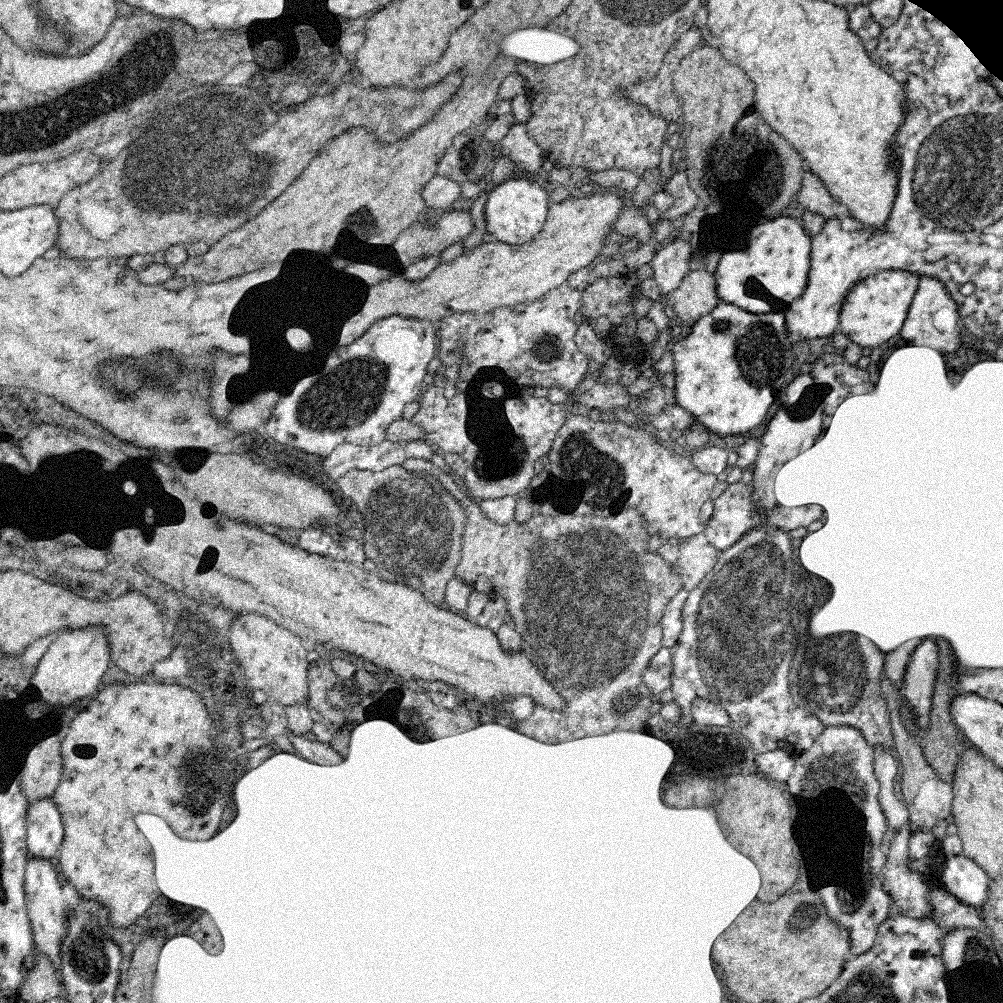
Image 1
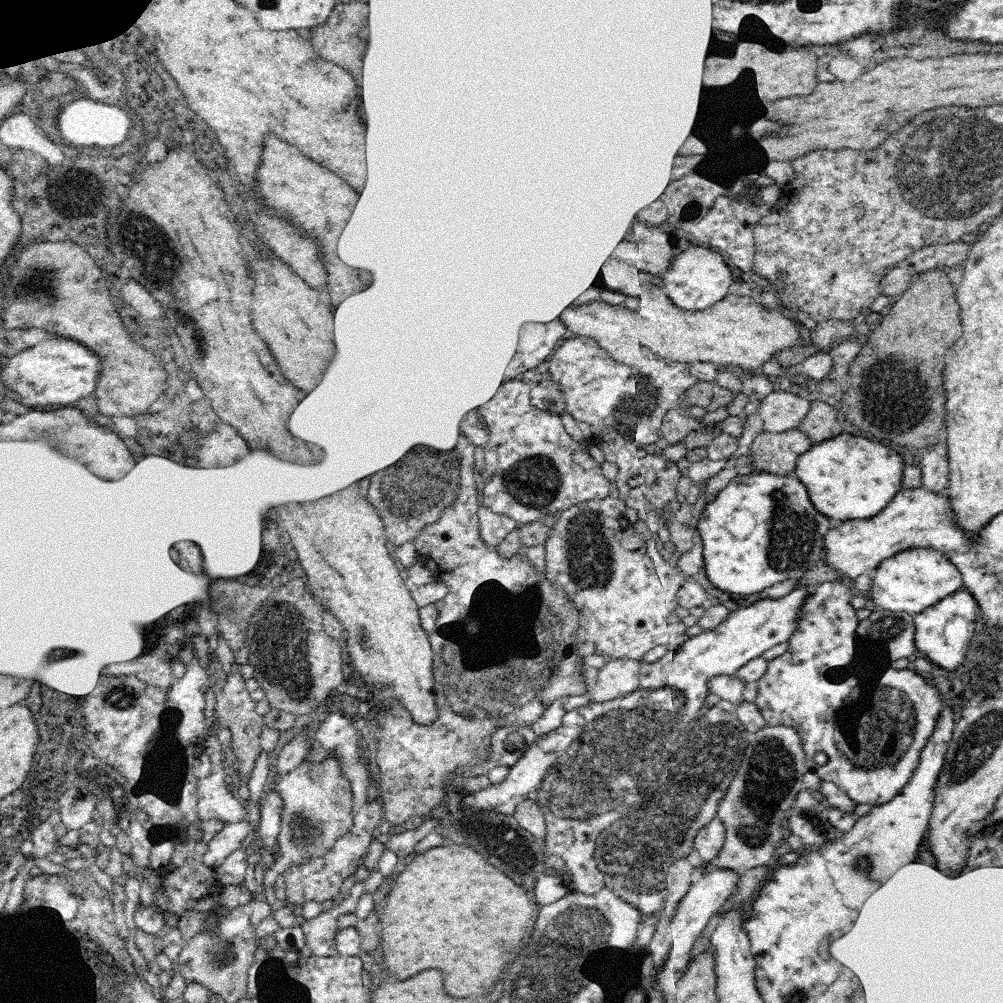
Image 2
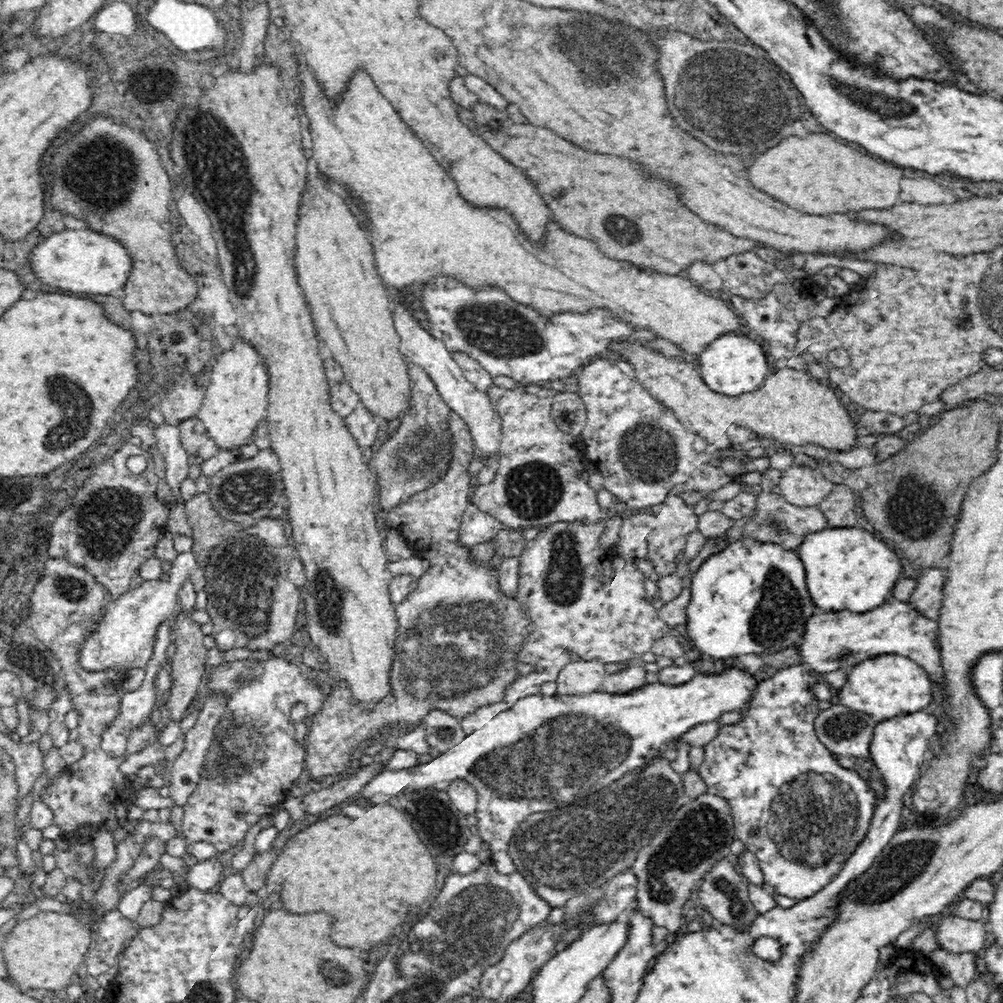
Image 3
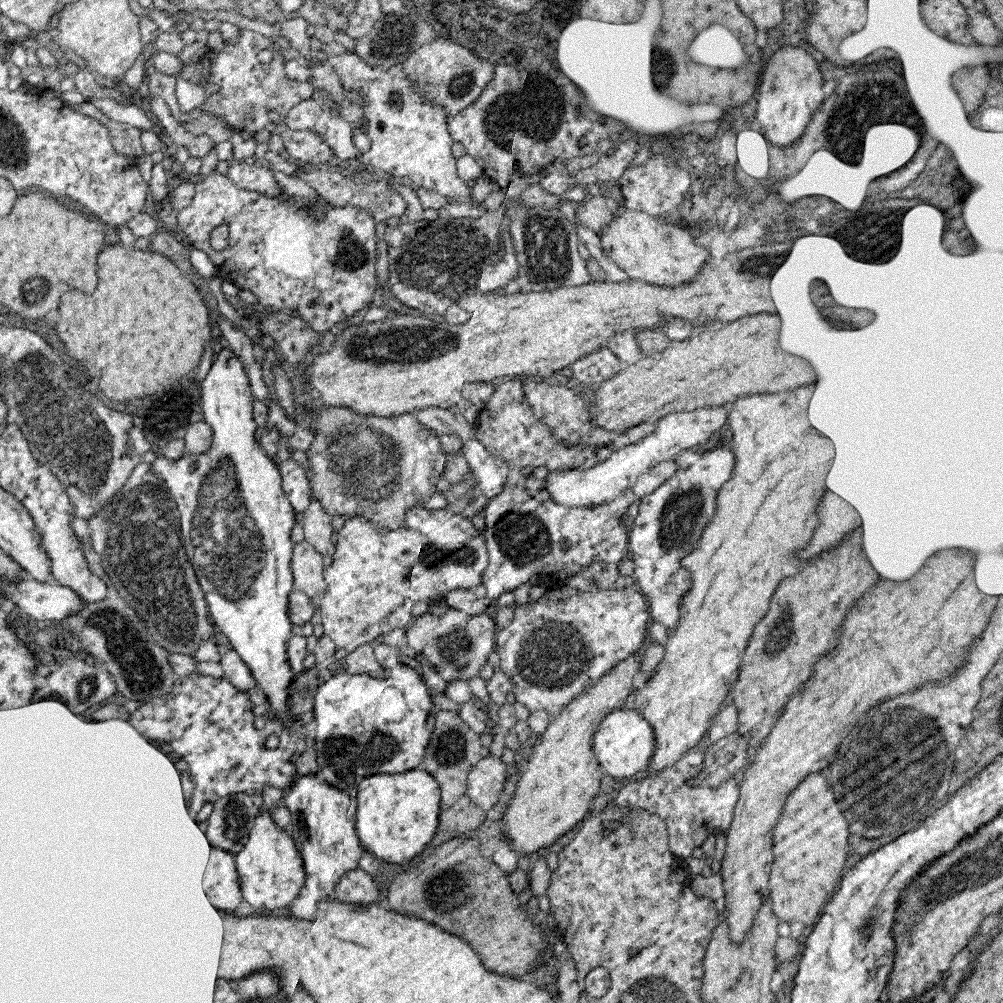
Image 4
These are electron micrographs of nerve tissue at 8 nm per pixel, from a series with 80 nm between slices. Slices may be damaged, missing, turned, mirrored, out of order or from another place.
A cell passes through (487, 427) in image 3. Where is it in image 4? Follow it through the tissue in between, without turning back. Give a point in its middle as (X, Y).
(683, 430)

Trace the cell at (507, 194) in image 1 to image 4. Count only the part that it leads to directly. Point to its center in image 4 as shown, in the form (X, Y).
(624, 743)

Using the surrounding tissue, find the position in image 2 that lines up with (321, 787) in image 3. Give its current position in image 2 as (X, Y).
(408, 825)

